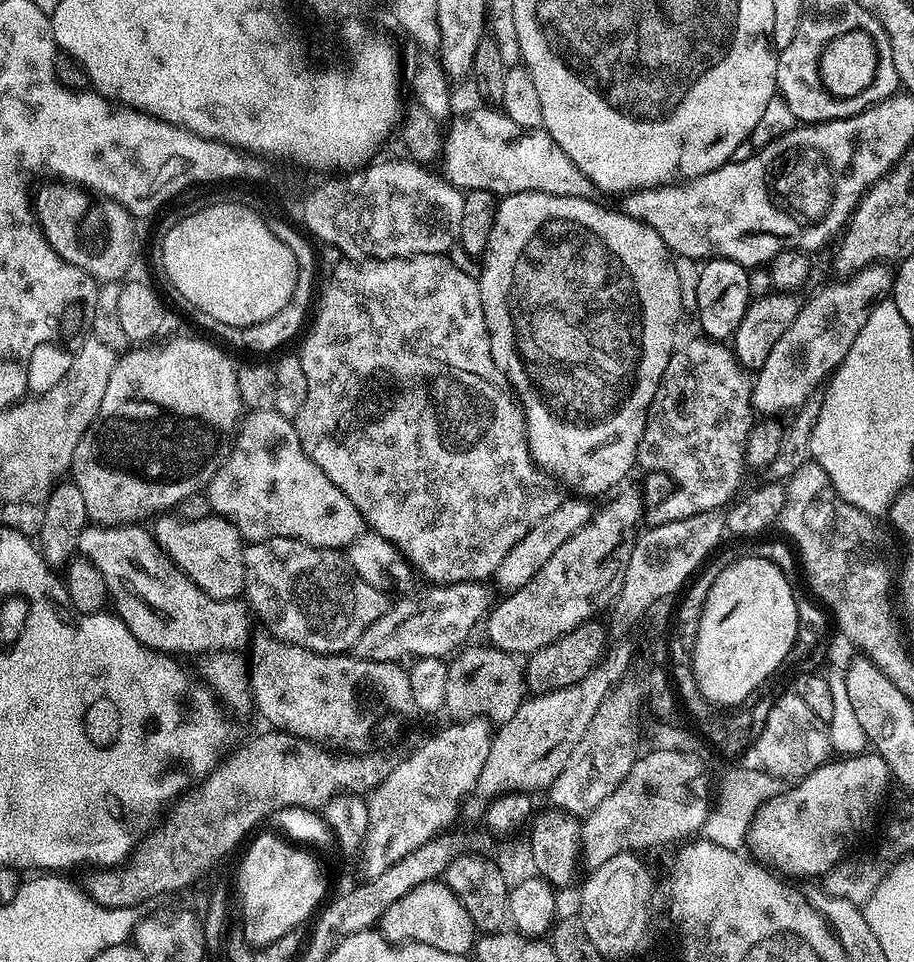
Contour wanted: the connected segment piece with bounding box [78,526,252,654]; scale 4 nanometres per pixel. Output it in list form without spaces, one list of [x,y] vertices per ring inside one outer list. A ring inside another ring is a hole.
[[[86,526],[80,535],[80,546],[78,549],[81,557],[91,560],[92,565],[99,569],[104,575],[105,586],[110,593],[110,600],[116,603],[114,608],[115,615],[123,620],[124,625],[130,630],[130,634],[134,634],[134,638],[138,638],[138,642],[142,642],[146,647],[151,648],[153,652],[163,652],[165,654],[180,654],[176,652],[200,652],[199,654],[207,654],[212,651],[222,650],[244,650],[248,644],[248,635],[252,632],[252,616],[248,613],[248,608],[240,600],[215,600],[208,592],[203,592],[199,588],[197,581],[181,565],[175,560],[168,557],[168,553],[160,547],[156,541],[155,535],[151,531],[147,532],[144,526],[121,526],[119,528],[105,528],[103,526]]]

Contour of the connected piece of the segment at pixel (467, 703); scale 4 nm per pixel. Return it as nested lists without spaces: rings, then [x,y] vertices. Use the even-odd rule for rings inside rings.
[[[483,646],[484,648],[465,647],[457,651],[451,657],[448,665],[448,677],[446,678],[446,702],[444,712],[452,715],[451,719],[456,722],[484,720],[499,726],[514,718],[518,706],[526,699],[526,687],[524,673],[521,665],[516,665],[517,657],[511,652],[503,652],[501,648]]]

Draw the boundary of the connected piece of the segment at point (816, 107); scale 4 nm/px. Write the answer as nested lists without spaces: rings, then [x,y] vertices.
[[[801,11],[798,16],[800,25],[796,28],[796,33],[792,36],[792,41],[778,52],[776,62],[776,90],[778,96],[785,100],[786,106],[790,108],[791,114],[797,122],[812,122],[819,118],[827,122],[831,120],[832,112],[840,113],[842,99],[831,99],[829,95],[808,96],[808,88],[818,84],[818,73],[821,70],[822,53],[827,44],[831,41],[828,32],[820,32],[824,28],[818,28],[818,20],[812,20],[805,12]]]

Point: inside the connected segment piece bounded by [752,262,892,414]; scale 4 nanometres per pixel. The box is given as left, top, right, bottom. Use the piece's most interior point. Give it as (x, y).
(812, 348)

